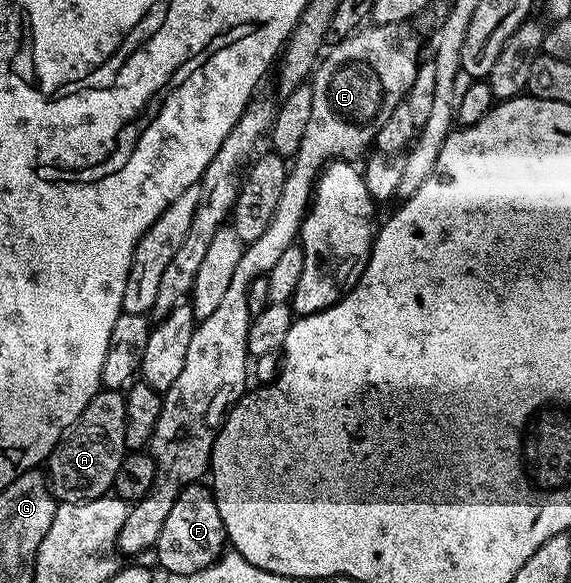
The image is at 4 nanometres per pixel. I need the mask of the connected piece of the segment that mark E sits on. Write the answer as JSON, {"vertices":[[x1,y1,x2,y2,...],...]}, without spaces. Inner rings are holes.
{"vertices":[[364,26,339,44,332,46,316,62,309,79,313,89,313,109,310,110,309,125,305,125,305,137,301,140,301,149,293,156,293,162,290,164,285,189,281,189,281,201,277,201,277,213,273,213,269,229,265,229,265,233,261,233,257,241,244,246,241,262,237,264,237,269,229,281,229,289,217,304,217,309,213,309,210,317,198,320,193,337,189,337,189,349,185,353,185,369,181,369,181,374,177,376,177,381,173,381,171,388,162,392,161,417,157,421,157,429,149,444,149,454,155,458,155,485,144,499,130,508,128,517,121,526,117,547,125,554,139,555,146,547,147,550,154,548,157,537,161,537,161,525,165,525,165,517,169,517,169,509,173,509,173,501,179,496,179,492,191,483,200,482,208,474,211,450,224,421,227,420,227,412,248,390,247,337,253,318,247,304,249,285,253,285,257,277,271,271,273,265,277,265,278,259,285,254,285,249,289,249,296,242,299,229,303,226,303,216,307,214,307,208,313,198,313,188,319,172,336,159,351,161,356,158,354,155,361,154,366,147,370,148,377,137,377,129,385,125,385,117,393,113,398,103,406,100,419,72,421,60,419,60,418,41,411,35,402,39,399,34,401,31,398,27]]}

